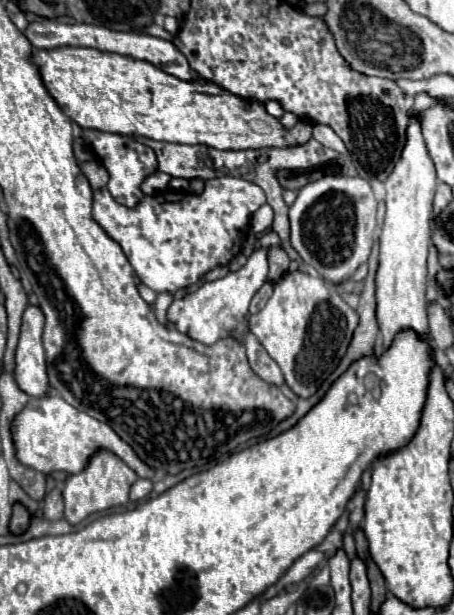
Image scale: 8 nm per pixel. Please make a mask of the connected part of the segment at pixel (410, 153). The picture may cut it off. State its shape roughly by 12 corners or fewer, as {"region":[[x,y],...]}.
{"region":[[416,118],[386,184],[376,316],[384,348],[430,340],[434,164]]}

